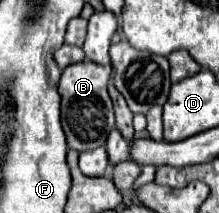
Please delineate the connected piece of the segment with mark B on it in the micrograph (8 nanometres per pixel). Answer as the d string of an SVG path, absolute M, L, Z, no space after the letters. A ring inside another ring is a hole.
M91 60L71 64L61 74L61 80L59 80L61 124L65 130L69 148L73 148L77 152L105 146L105 140L107 140L105 134L109 134L109 130L115 126L113 102L111 102L109 92L107 92L109 76L111 76L111 66L101 66L101 64L95 64Z

